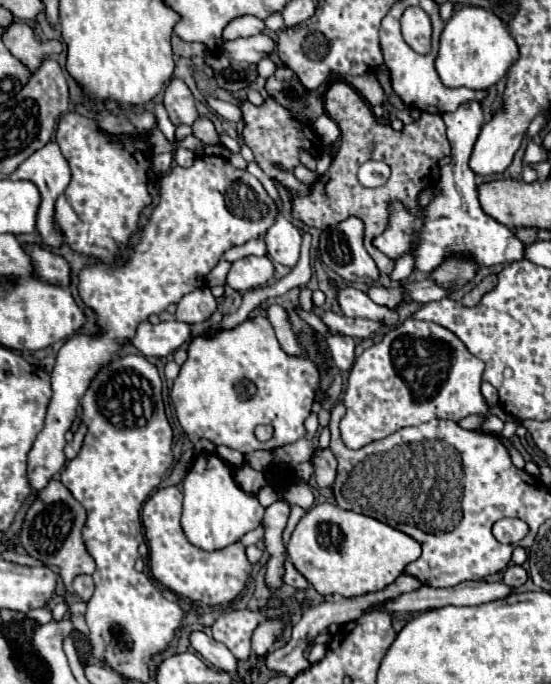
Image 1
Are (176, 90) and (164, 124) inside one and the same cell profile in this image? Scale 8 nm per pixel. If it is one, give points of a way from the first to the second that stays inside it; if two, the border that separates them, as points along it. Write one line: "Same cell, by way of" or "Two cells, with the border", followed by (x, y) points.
Two cells, with the border (164, 102), (165, 107), (167, 109), (167, 113), (169, 114), (169, 119), (171, 119), (171, 123), (173, 123), (173, 125), (177, 127)

